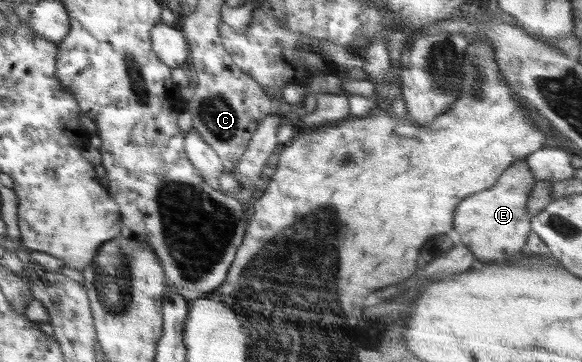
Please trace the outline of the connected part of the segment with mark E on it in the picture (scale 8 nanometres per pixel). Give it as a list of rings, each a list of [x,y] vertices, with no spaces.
[[[525,160],[512,163],[490,188],[471,194],[458,203],[454,210],[452,232],[478,260],[504,260],[519,254],[532,232],[530,213],[526,209],[528,196],[536,178]]]

